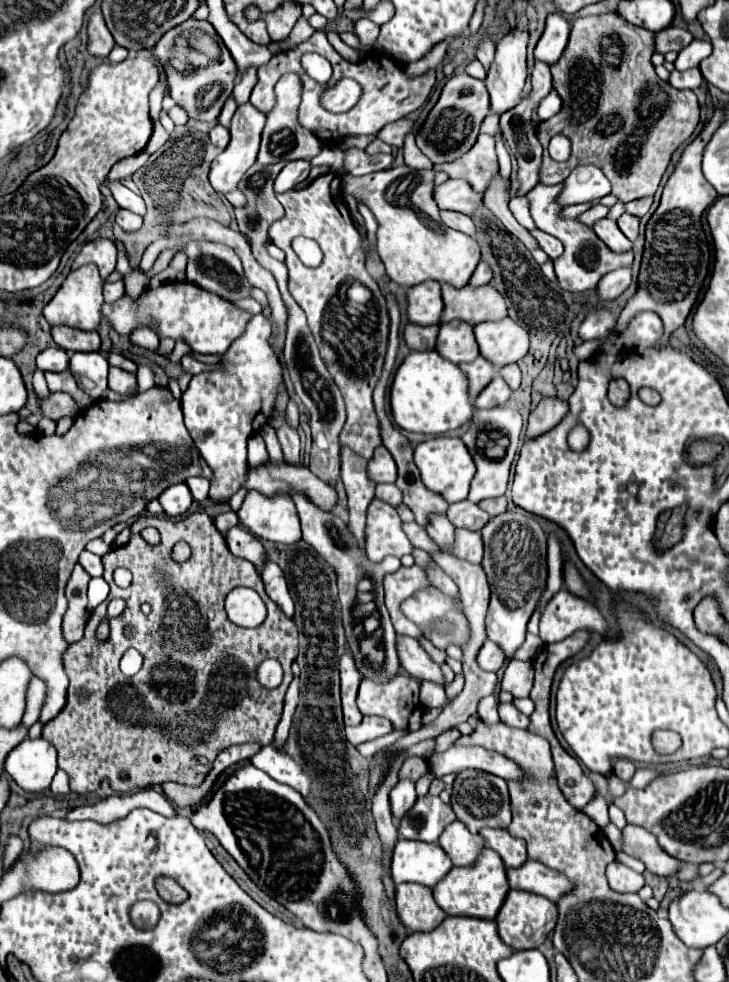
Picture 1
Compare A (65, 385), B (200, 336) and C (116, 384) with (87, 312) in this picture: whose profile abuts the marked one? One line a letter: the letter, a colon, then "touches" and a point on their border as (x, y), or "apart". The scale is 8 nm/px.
A: apart
B: touches (102, 310)
C: apart

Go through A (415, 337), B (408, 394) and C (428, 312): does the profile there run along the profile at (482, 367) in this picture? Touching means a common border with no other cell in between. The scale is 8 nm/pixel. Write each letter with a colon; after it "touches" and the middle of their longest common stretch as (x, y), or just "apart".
A: apart
B: touches (468, 382)
C: apart

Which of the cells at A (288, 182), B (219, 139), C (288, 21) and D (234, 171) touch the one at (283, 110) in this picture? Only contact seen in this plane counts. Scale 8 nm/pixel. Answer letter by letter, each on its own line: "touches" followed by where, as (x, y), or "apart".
A: touches (296, 159)
B: apart
C: apart
D: touches (260, 138)

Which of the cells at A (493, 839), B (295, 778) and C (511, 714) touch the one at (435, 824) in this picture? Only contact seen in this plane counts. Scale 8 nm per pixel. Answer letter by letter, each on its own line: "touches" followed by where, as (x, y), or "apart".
A: apart
B: apart
C: apart

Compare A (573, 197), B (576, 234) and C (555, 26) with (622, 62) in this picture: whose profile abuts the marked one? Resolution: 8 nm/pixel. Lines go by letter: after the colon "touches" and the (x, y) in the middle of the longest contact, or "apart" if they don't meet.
A: touches (596, 167)
B: touches (550, 184)
C: touches (566, 44)

